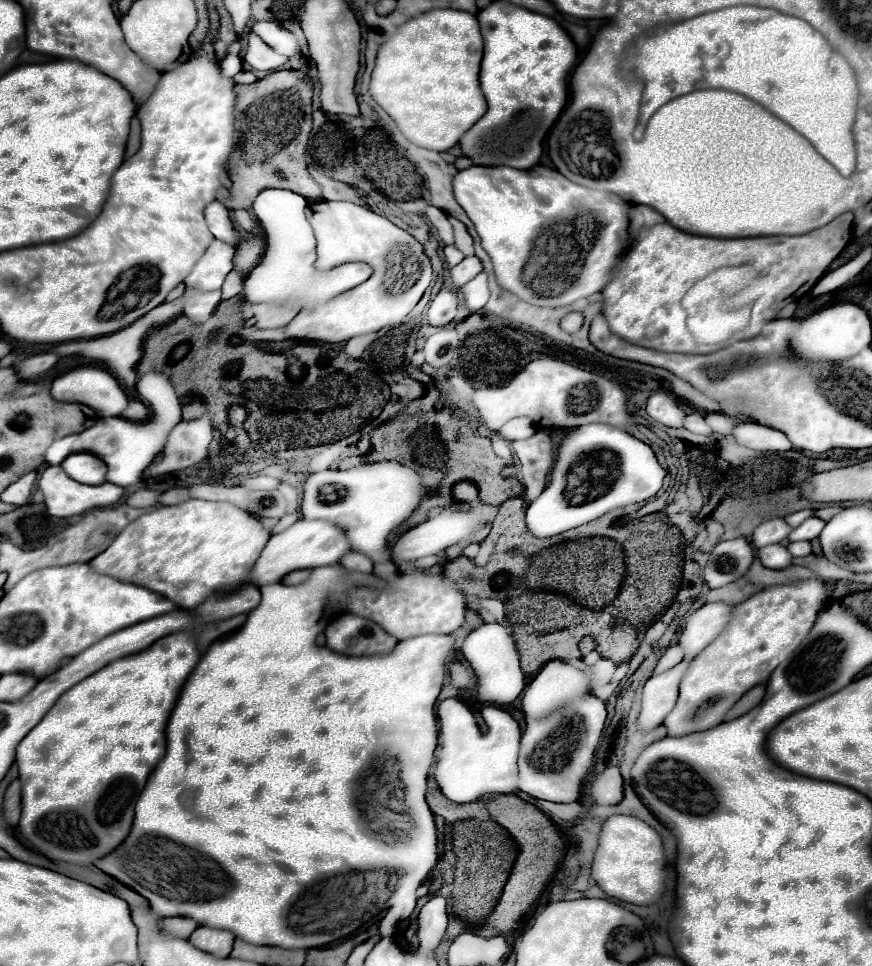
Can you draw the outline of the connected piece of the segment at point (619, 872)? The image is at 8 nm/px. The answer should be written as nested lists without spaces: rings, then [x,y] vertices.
[[[610,816],[602,824],[600,844],[592,862],[592,878],[612,898],[638,906],[656,904],[664,896],[668,880],[660,834],[640,818]]]

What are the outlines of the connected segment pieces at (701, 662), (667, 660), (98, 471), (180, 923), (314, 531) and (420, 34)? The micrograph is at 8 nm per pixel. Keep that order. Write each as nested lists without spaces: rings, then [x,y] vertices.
[[[804,580],[798,584],[788,584],[788,586],[770,586],[752,598],[744,600],[742,604],[734,606],[732,618],[724,632],[710,644],[706,646],[688,666],[682,682],[680,682],[680,696],[674,706],[674,710],[666,716],[664,726],[668,730],[668,736],[686,736],[690,732],[702,732],[706,728],[718,726],[726,712],[756,684],[768,682],[772,670],[784,662],[796,648],[798,644],[806,638],[810,632],[818,612],[826,604],[826,588],[822,580]]]
[[[678,644],[668,646],[666,652],[664,652],[664,656],[658,660],[658,666],[656,666],[654,674],[660,674],[660,672],[664,672],[664,670],[670,670],[670,668],[676,666],[682,658],[684,658],[684,652],[682,652],[682,648],[680,648]]]
[[[70,454],[62,464],[60,464],[66,474],[82,484],[104,484],[106,482],[106,464],[94,456],[94,454]]]
[[[164,918],[162,920],[162,928],[172,934],[172,936],[180,936],[180,938],[188,938],[190,932],[194,932],[194,928],[198,926],[196,920],[190,918]]]
[[[300,518],[296,524],[292,524],[284,532],[270,536],[266,548],[262,550],[260,558],[256,560],[256,566],[250,572],[250,582],[254,586],[274,584],[274,582],[280,582],[292,570],[336,564],[346,552],[350,552],[350,544],[338,526],[334,526],[326,520]]]
[[[430,10],[404,22],[378,50],[370,94],[416,146],[446,152],[486,112],[478,84],[484,40],[478,18],[462,10]]]

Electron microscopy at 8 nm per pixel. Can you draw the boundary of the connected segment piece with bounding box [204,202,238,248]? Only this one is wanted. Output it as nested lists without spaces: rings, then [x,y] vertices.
[[[212,202],[206,212],[204,212],[204,218],[206,218],[206,224],[210,228],[210,232],[226,242],[226,244],[234,244],[234,248],[238,246],[238,238],[236,238],[236,230],[232,226],[232,220],[230,220],[230,210],[222,204],[222,202]]]

